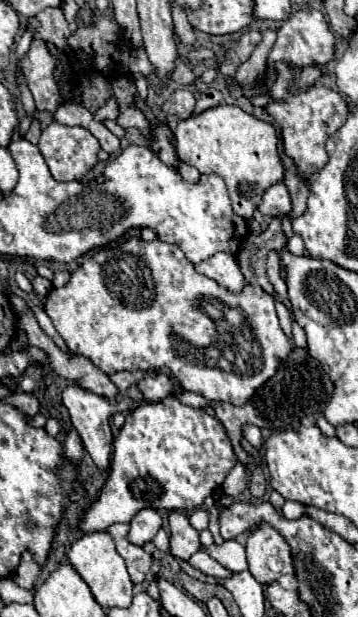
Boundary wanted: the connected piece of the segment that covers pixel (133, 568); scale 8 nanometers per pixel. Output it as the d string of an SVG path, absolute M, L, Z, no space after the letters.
M111 524L107 528L107 532L113 536L115 540L115 548L119 552L119 556L125 560L127 564L127 572L131 576L133 584L141 584L151 568L151 554L147 554L141 546L135 546L127 540L127 532L129 532L129 524Z

